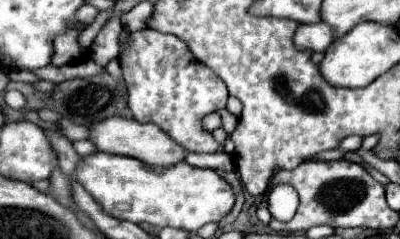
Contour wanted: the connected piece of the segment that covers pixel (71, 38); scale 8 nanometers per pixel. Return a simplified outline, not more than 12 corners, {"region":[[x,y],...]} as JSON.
{"region":[[79,28],[55,38],[51,64],[71,64],[83,56]]}

